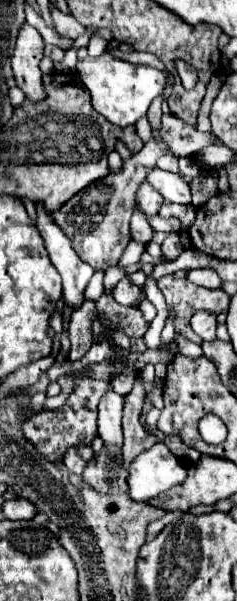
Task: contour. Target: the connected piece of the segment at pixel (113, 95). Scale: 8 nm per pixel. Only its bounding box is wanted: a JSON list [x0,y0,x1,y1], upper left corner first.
[77,54,165,128]

